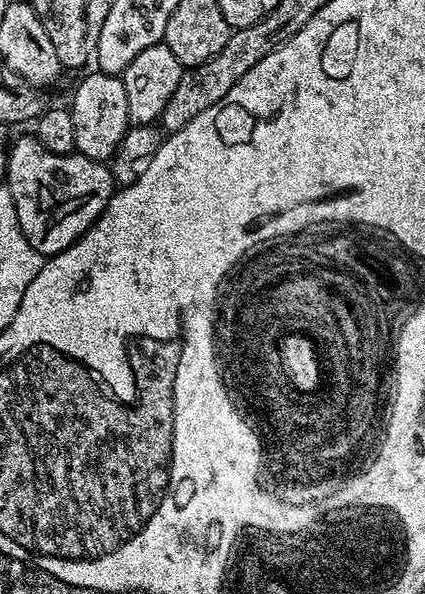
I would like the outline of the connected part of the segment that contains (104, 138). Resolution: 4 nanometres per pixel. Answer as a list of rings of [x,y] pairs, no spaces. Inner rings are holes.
[[[94,73],[87,75],[75,87],[75,96],[69,102],[69,110],[73,117],[73,130],[77,141],[75,151],[87,159],[107,161],[112,158],[125,137],[131,118],[129,105],[125,101],[125,85],[118,75]]]

